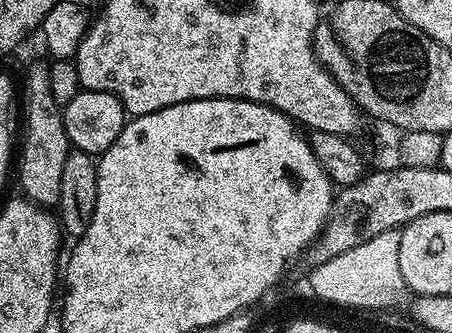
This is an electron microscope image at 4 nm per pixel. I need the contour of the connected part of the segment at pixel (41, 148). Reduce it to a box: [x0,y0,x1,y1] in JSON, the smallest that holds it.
[16,64,72,207]

